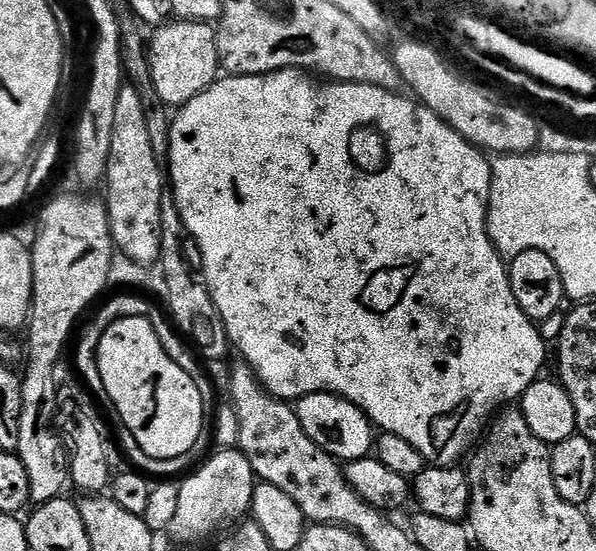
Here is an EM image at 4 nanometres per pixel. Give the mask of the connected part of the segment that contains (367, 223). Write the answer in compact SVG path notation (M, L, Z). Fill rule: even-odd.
M280 69L274 73L251 75L250 77L222 76L214 81L211 87L207 87L207 91L195 95L195 99L191 99L191 103L180 106L172 114L169 122L167 181L171 186L173 202L175 207L179 207L179 215L187 227L189 236L194 237L197 241L197 246L201 252L201 271L205 274L205 282L209 288L211 299L223 319L223 327L227 327L229 344L235 353L241 356L238 358L253 368L253 373L261 382L262 387L272 397L286 403L296 402L312 393L335 393L338 397L346 397L352 405L365 412L366 417L378 430L394 433L407 439L407 443L411 443L411 447L415 447L415 451L419 451L419 455L423 455L423 459L429 465L451 465L460 462L460 457L465 452L468 454L474 442L482 436L483 430L494 412L493 405L505 407L516 402L527 391L527 387L531 387L531 383L539 380L542 376L541 368L545 365L545 341L541 338L540 331L537 330L540 328L525 314L523 307L519 307L519 303L515 303L515 295L511 291L511 283L509 282L506 258L497 252L496 247L493 246L493 240L489 238L489 196L491 195L491 179L493 178L493 166L490 158L482 150L474 147L470 141L463 139L463 135L455 132L450 125L443 123L443 119L439 119L439 115L432 113L426 105L421 104L412 96L400 97L399 94L400 92L384 89L378 85L356 85L346 81L322 83L303 69Z

